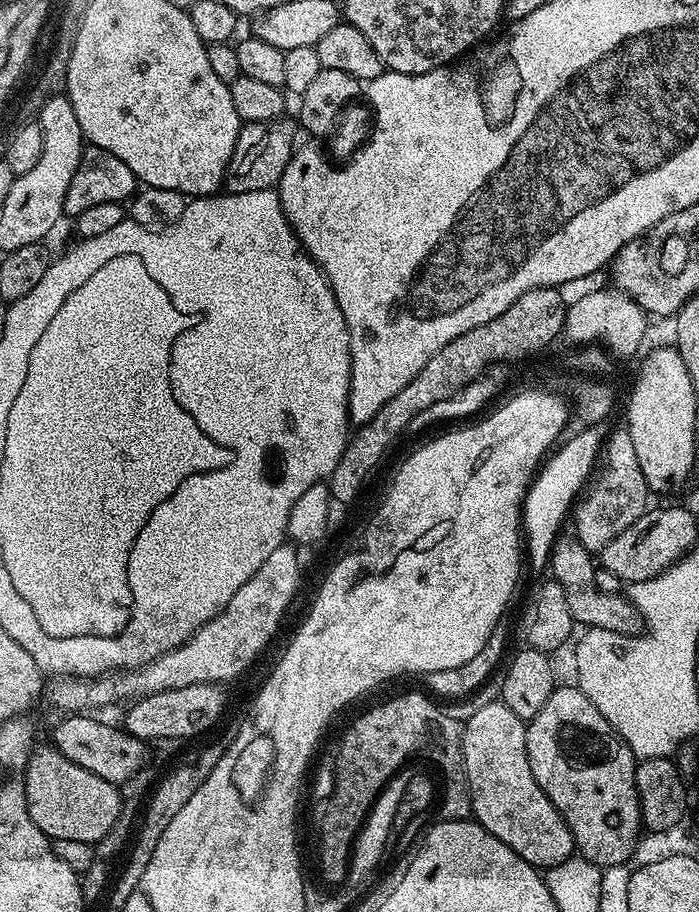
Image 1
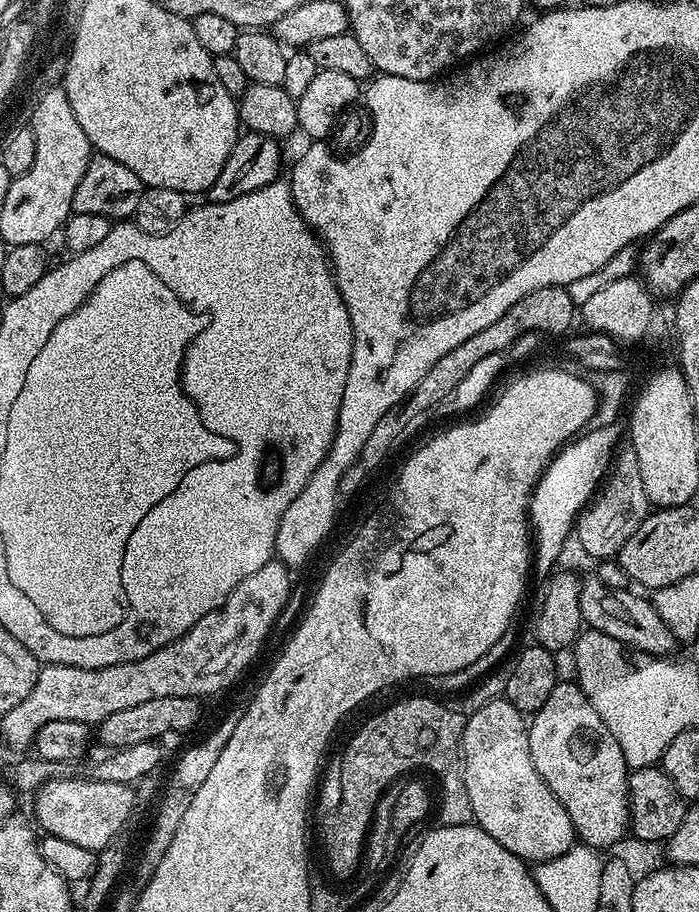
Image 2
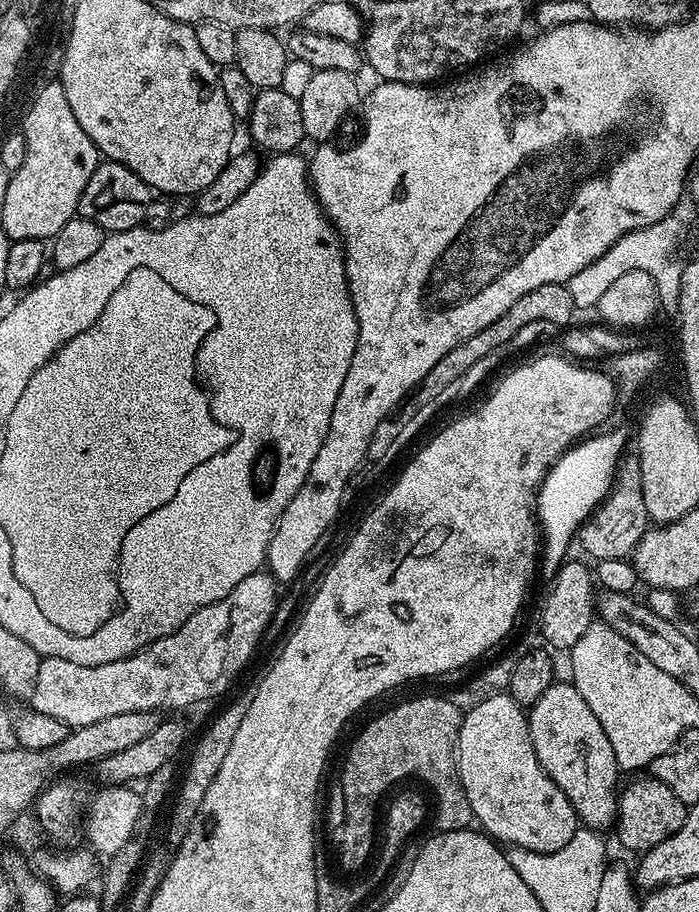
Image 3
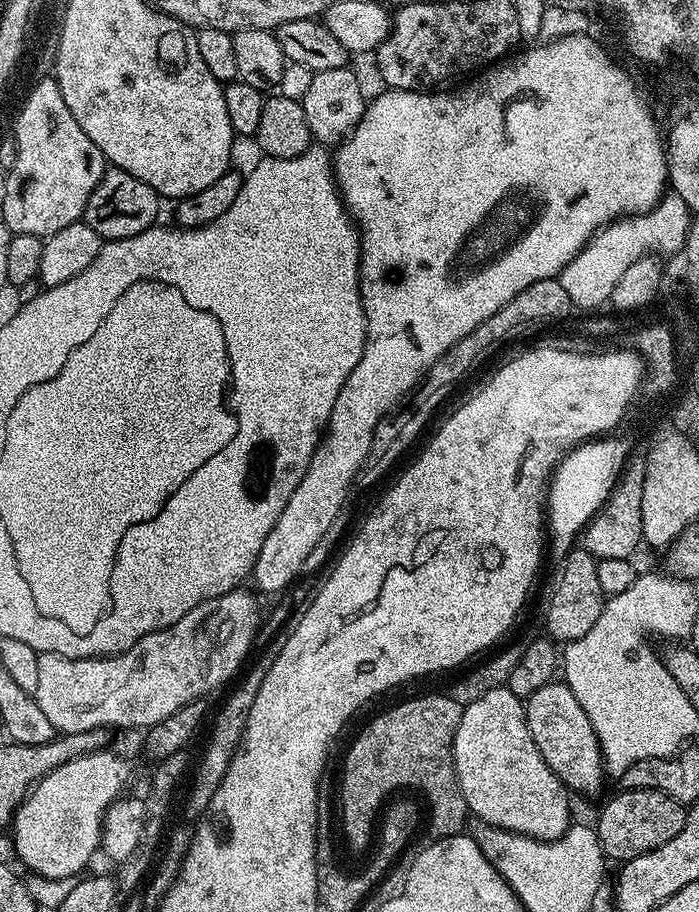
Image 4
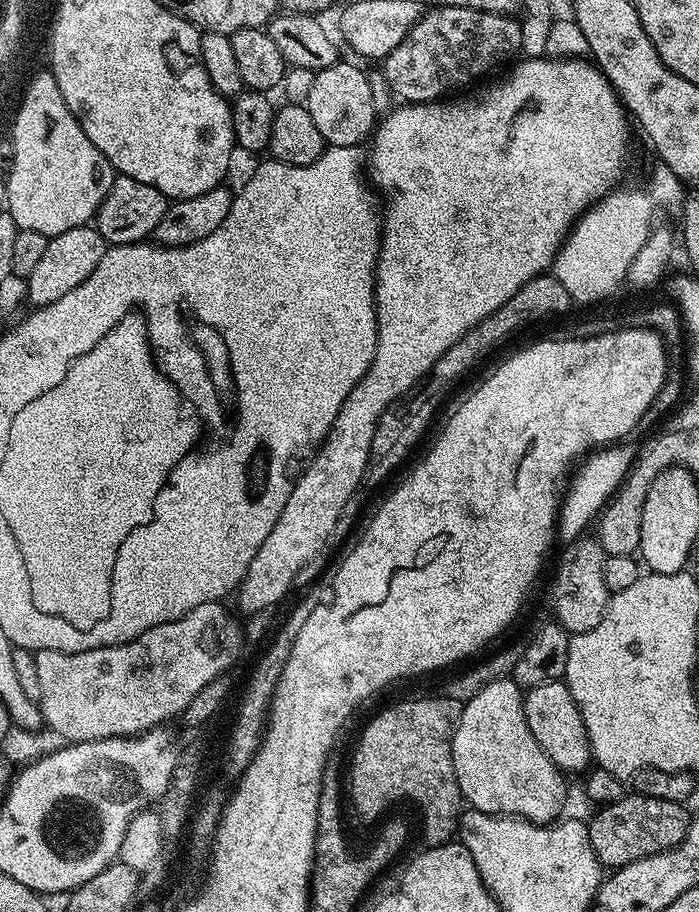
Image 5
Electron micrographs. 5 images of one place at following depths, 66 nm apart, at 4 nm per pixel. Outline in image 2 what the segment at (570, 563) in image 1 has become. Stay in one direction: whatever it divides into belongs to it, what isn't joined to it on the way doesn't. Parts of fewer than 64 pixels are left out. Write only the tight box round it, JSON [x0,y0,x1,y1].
[578,574,678,658]

